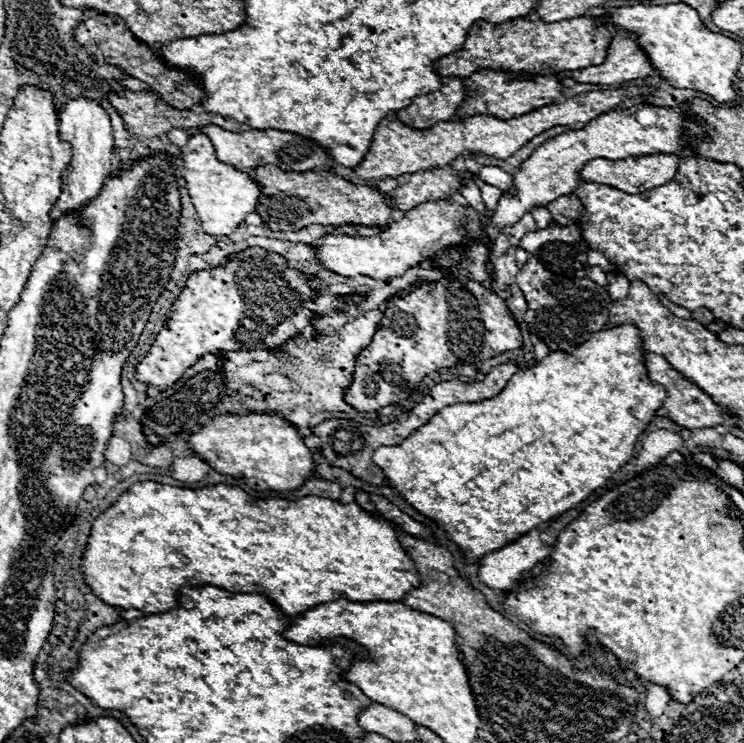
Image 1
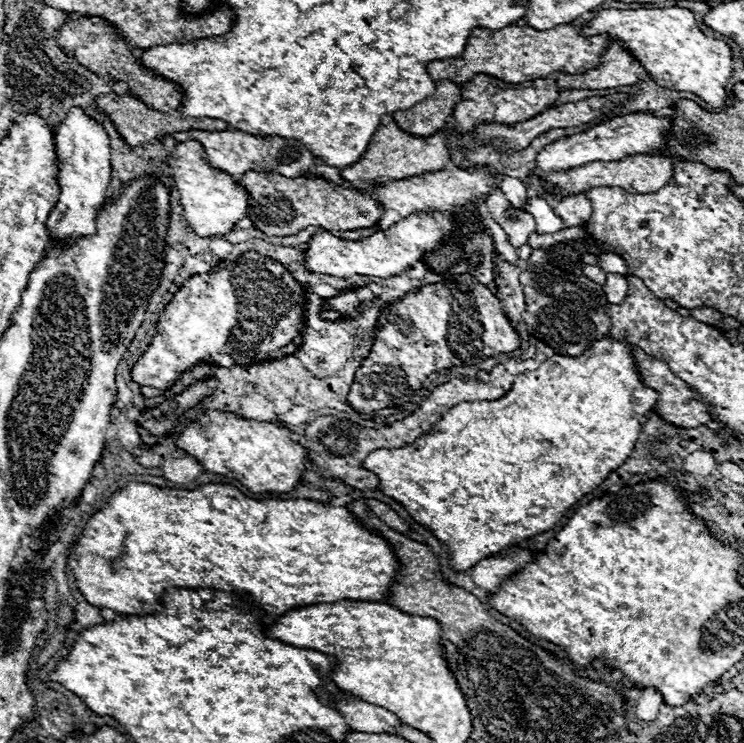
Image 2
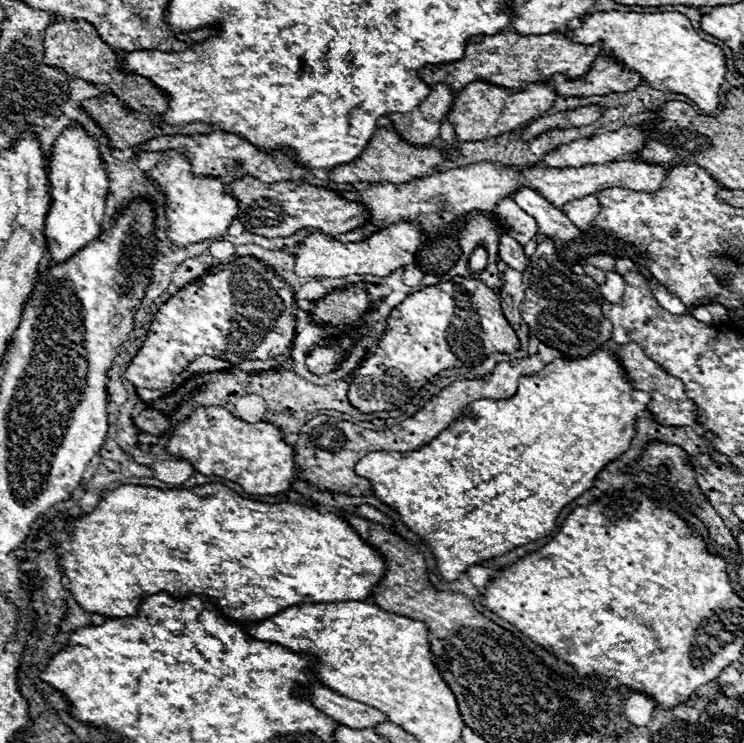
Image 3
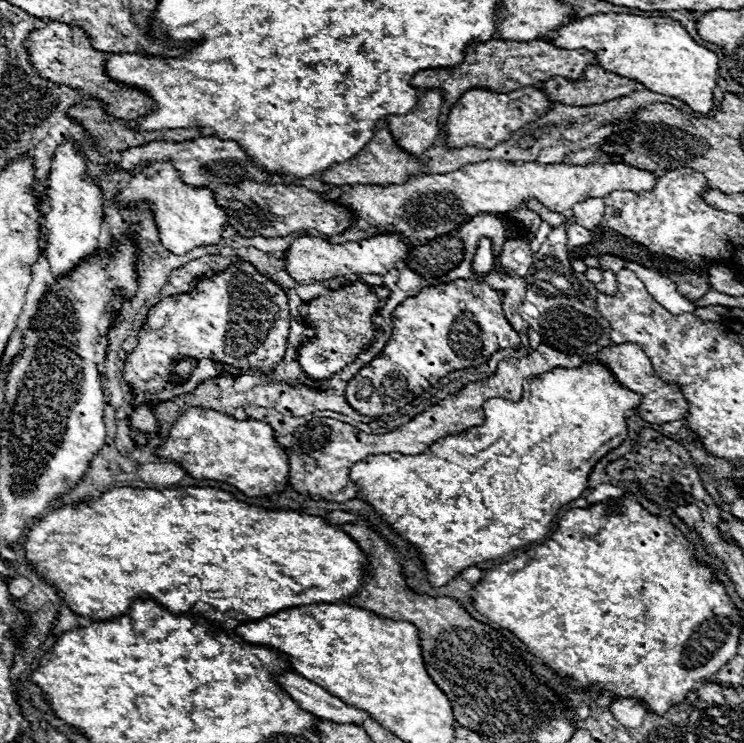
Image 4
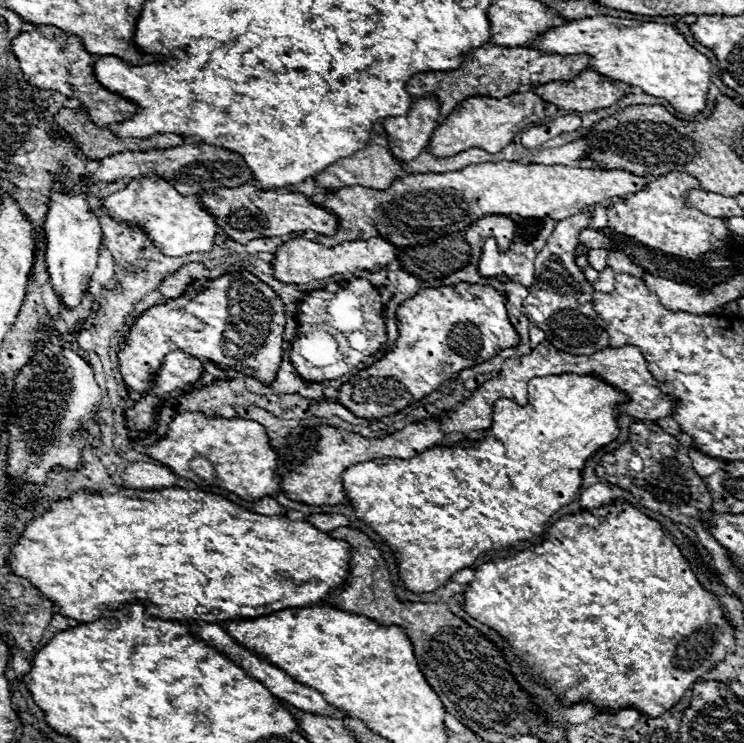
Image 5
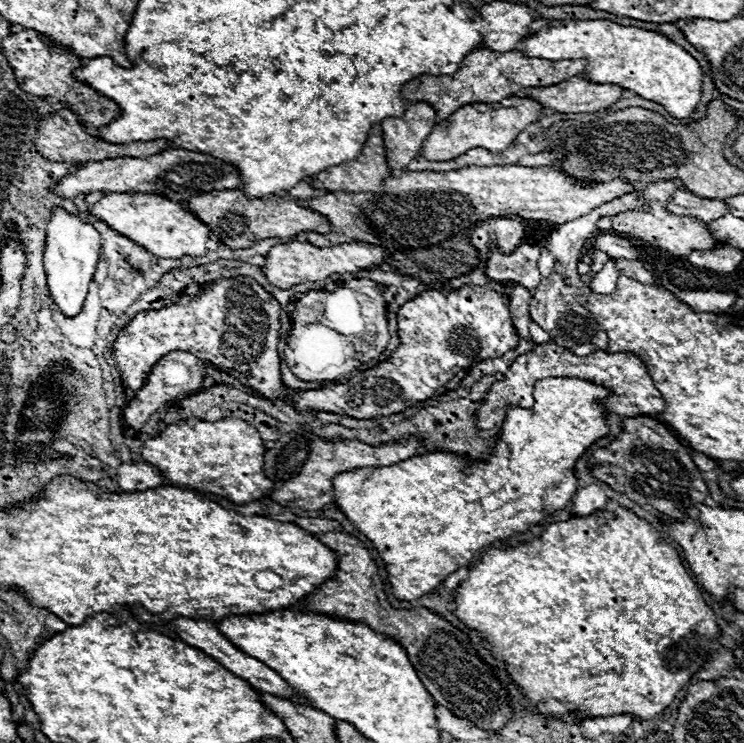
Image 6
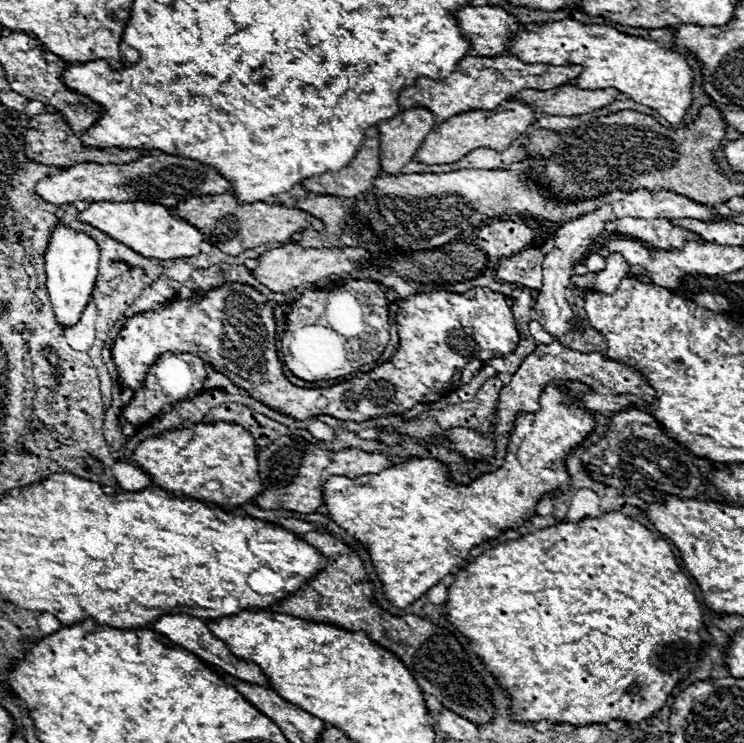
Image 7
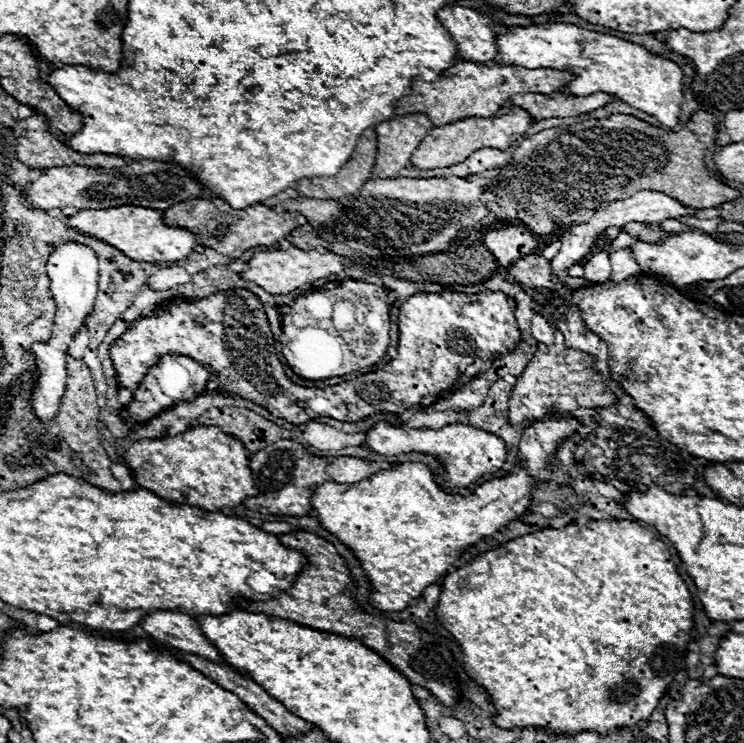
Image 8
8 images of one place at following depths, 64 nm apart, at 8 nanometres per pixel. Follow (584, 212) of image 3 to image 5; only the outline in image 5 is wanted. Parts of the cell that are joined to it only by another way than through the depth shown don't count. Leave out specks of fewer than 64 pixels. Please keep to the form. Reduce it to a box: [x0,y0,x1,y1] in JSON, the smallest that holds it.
[588,204,608,230]

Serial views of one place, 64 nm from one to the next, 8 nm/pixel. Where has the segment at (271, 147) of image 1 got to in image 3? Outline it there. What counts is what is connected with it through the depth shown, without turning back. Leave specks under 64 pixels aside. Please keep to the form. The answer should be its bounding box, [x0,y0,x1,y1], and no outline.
[142,132,296,184]

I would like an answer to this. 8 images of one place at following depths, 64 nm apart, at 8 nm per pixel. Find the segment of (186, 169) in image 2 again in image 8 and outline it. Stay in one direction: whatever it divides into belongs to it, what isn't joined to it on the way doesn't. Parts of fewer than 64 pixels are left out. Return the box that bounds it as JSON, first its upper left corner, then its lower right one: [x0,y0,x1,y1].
[68,206,196,264]

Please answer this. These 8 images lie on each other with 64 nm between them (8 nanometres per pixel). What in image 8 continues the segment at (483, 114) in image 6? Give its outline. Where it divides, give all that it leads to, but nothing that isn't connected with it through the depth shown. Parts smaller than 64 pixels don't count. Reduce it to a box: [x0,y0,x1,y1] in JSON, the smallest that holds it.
[412,108,534,170]

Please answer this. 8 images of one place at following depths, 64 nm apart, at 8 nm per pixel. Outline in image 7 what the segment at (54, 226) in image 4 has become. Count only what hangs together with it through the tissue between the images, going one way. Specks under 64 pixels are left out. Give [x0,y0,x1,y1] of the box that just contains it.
[44,226,98,328]

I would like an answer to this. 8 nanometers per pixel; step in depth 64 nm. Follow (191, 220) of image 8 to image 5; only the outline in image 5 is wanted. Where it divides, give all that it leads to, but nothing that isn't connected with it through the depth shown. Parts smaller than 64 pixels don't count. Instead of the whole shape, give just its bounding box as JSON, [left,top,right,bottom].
[200,184,338,244]

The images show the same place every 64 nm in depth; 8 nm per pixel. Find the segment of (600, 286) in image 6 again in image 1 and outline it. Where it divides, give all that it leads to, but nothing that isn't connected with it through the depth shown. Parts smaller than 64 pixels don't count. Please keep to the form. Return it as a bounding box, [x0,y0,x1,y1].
[604,274,628,300]

